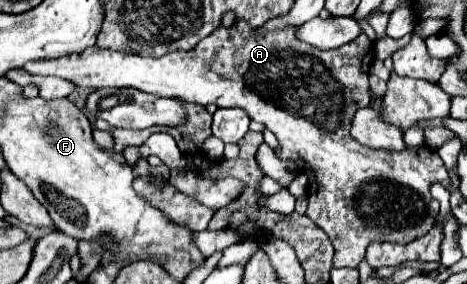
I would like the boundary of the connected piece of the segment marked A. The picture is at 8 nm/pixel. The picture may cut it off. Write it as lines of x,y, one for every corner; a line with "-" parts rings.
237,20
231,28
219,26
207,38
203,38
193,50
175,50
161,58
143,58
139,54
101,50
91,46
81,54
69,54
55,60
29,62
23,68
31,74
59,76
73,82
75,86
89,88
137,88
149,94
177,98
183,102
195,102
201,106
217,104
219,108
243,108
251,120
263,122
279,140
279,158
295,160
299,172
307,174
307,216
319,226
331,240
335,248
333,266
335,268
357,268
365,258
365,250
373,240
387,240
397,244
407,244
415,238
425,236
437,222
439,202
431,196
431,184
439,182
451,190
451,180
447,168
429,146
405,148
401,152
393,150
373,150
361,146
349,136
349,124
359,108
369,106
369,66
373,62
373,42
361,34
353,42
335,50
317,50
295,38
297,28
285,26
285,30
257,34
245,20

